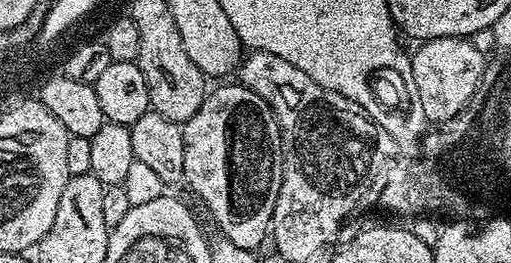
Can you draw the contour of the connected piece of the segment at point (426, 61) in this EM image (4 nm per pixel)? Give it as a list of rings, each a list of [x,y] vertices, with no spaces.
[[[444,37],[443,39],[422,42],[412,54],[413,79],[417,95],[425,115],[441,115],[440,107],[447,111],[447,117],[458,104],[467,101],[483,75],[487,62],[486,54],[478,51],[468,38]]]

